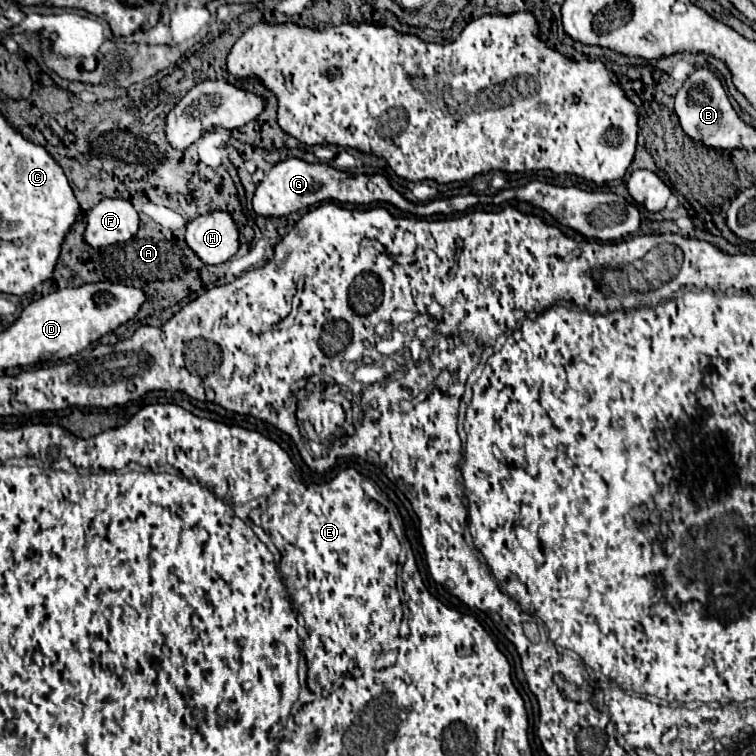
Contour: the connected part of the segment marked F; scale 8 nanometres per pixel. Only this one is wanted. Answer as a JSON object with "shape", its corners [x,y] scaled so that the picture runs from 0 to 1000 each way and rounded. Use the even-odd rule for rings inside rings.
{"shape":[[[138,262],[114,286],[111,320],[135,328],[172,317],[183,307],[183,280],[169,265]]]}

